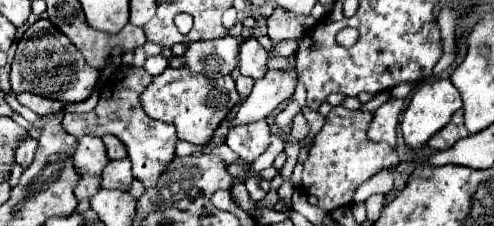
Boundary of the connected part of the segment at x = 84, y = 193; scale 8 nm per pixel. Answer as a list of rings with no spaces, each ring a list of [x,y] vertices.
[[[82,136],[78,140],[78,148],[74,152],[74,166],[78,168],[82,180],[76,186],[74,194],[78,200],[90,200],[102,186],[100,186],[100,174],[102,168],[110,162],[102,138],[90,138]]]

